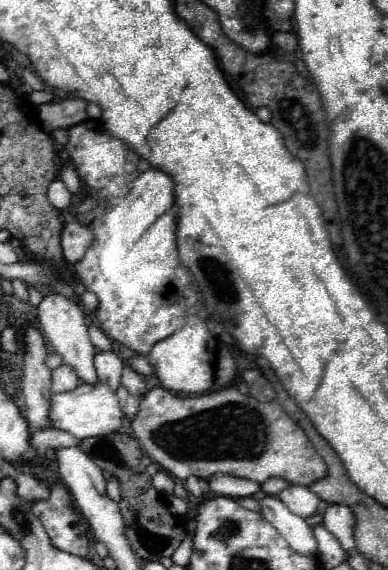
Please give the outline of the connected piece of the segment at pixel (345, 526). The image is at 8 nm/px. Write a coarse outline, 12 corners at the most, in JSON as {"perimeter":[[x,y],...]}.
{"perimeter":[[327,505],[323,525],[345,551],[355,549],[355,515],[349,507]]}

